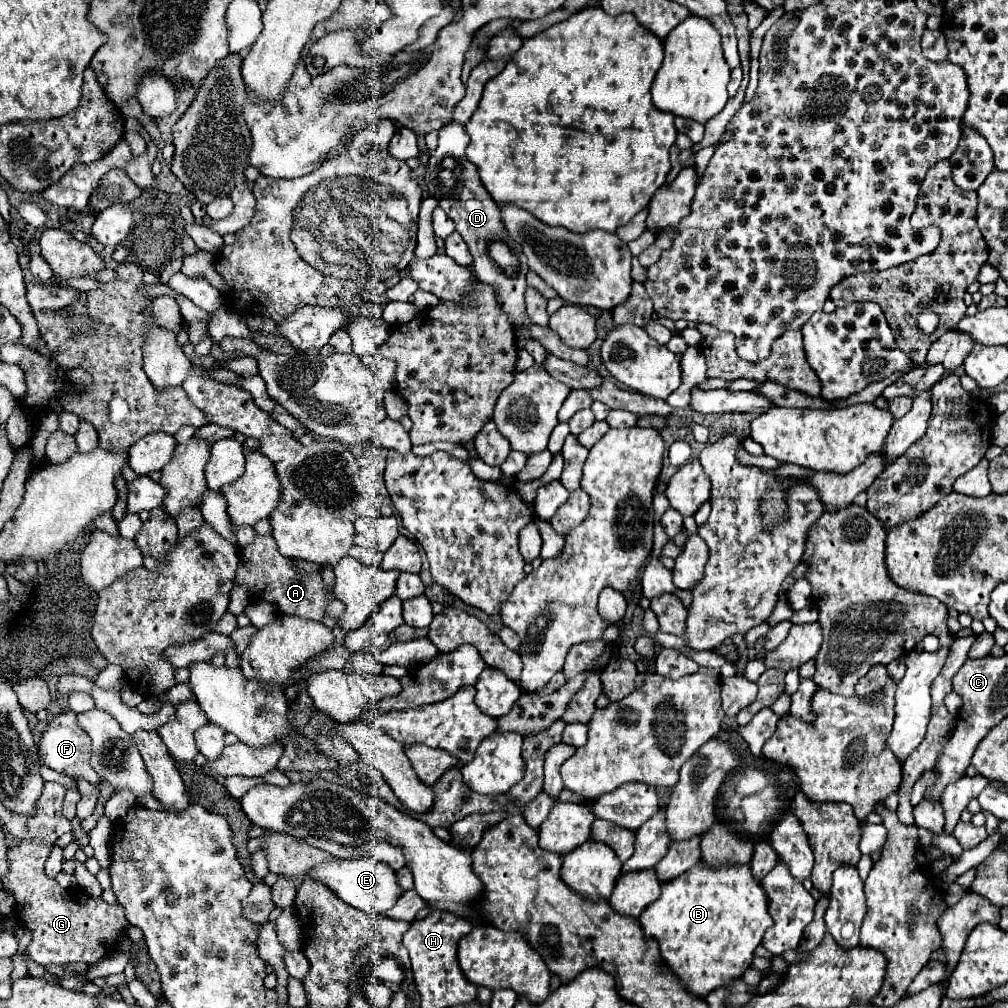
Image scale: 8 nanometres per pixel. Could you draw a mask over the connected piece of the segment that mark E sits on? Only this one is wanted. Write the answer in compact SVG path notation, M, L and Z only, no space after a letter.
M362 857L362 859L340 859L340 861L330 861L324 865L318 865L316 869L312 869L308 873L308 877L324 883L326 887L330 887L344 903L366 911L372 917L378 917L382 913L386 913L388 909L392 909L392 905L396 905L398 897L404 893L400 891L400 885L396 881L396 873L384 865L378 859L372 857Z

